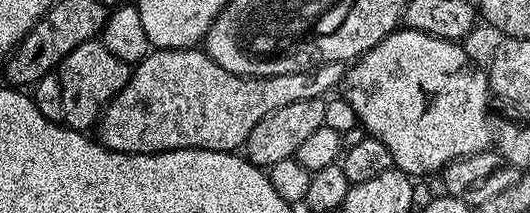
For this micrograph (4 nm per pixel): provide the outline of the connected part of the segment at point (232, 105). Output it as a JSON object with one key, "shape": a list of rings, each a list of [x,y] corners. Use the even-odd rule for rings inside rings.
{"shape":[[[196,47],[156,49],[136,62],[126,87],[122,87],[116,98],[104,106],[104,111],[94,126],[94,133],[100,144],[119,153],[165,153],[175,149],[209,149],[230,153],[243,146],[250,131],[254,131],[254,123],[266,119],[270,111],[278,111],[278,107],[286,107],[286,103],[294,103],[298,99],[328,95],[335,85],[337,88],[343,82],[345,72],[345,66],[341,62],[331,61],[290,75],[243,77],[226,71],[226,67],[218,67],[218,63],[214,63],[207,52]]]}

